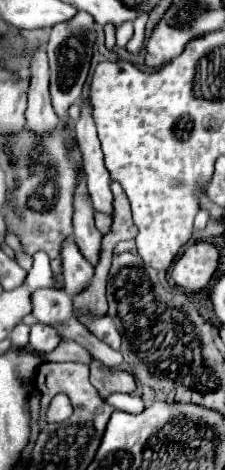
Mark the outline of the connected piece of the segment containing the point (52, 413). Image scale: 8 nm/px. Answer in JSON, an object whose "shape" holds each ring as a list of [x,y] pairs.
{"shape":[[[58,394],[52,404],[50,404],[50,410],[48,410],[48,422],[60,422],[60,420],[66,420],[68,416],[72,414],[72,406],[68,402],[68,398],[64,394]]]}

